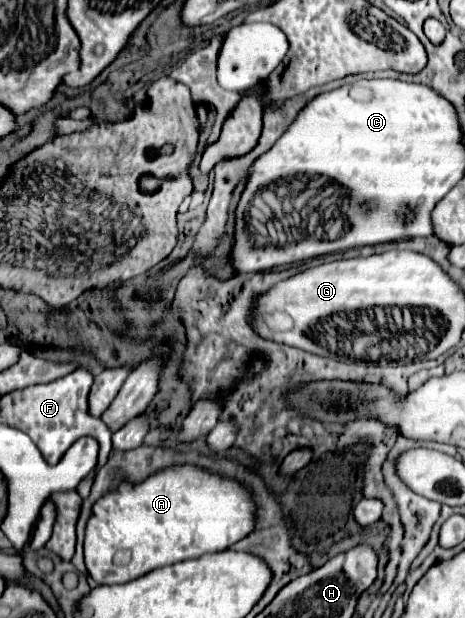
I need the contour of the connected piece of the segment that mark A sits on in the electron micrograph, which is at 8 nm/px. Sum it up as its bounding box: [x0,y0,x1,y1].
[84,465,254,585]

